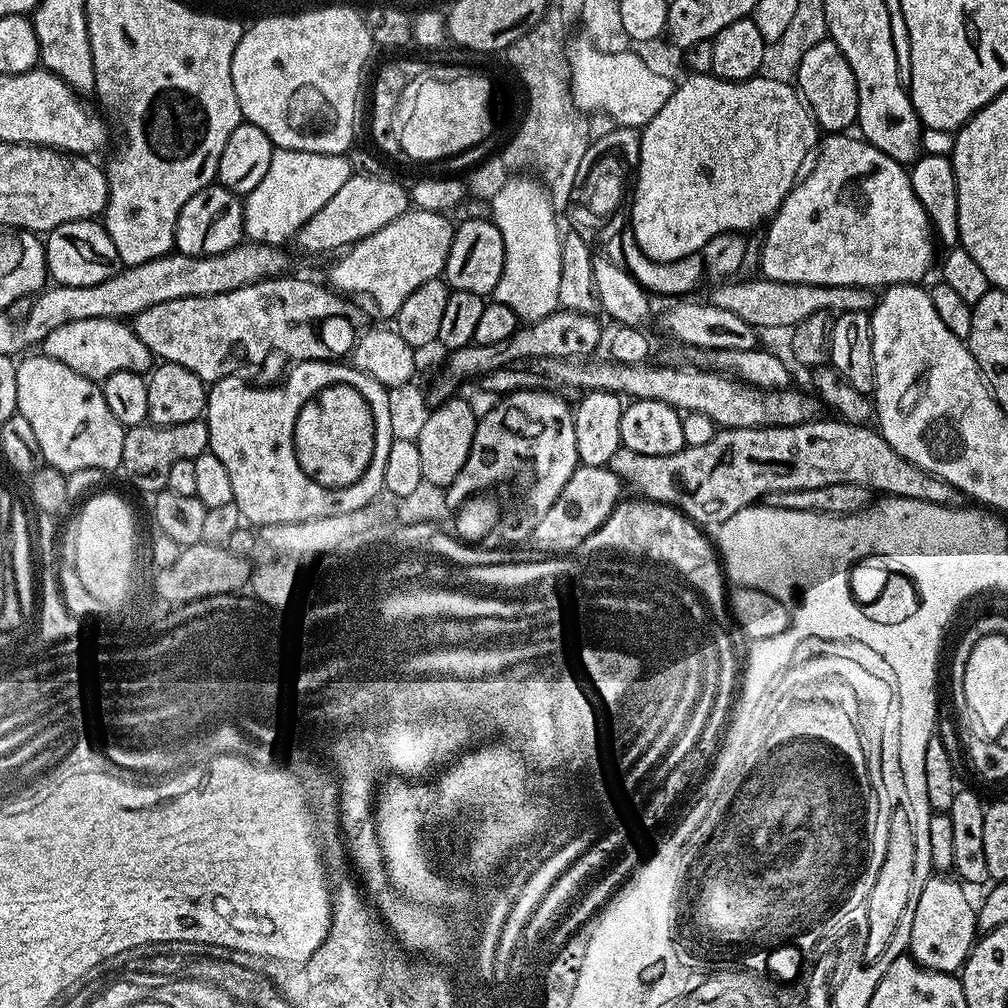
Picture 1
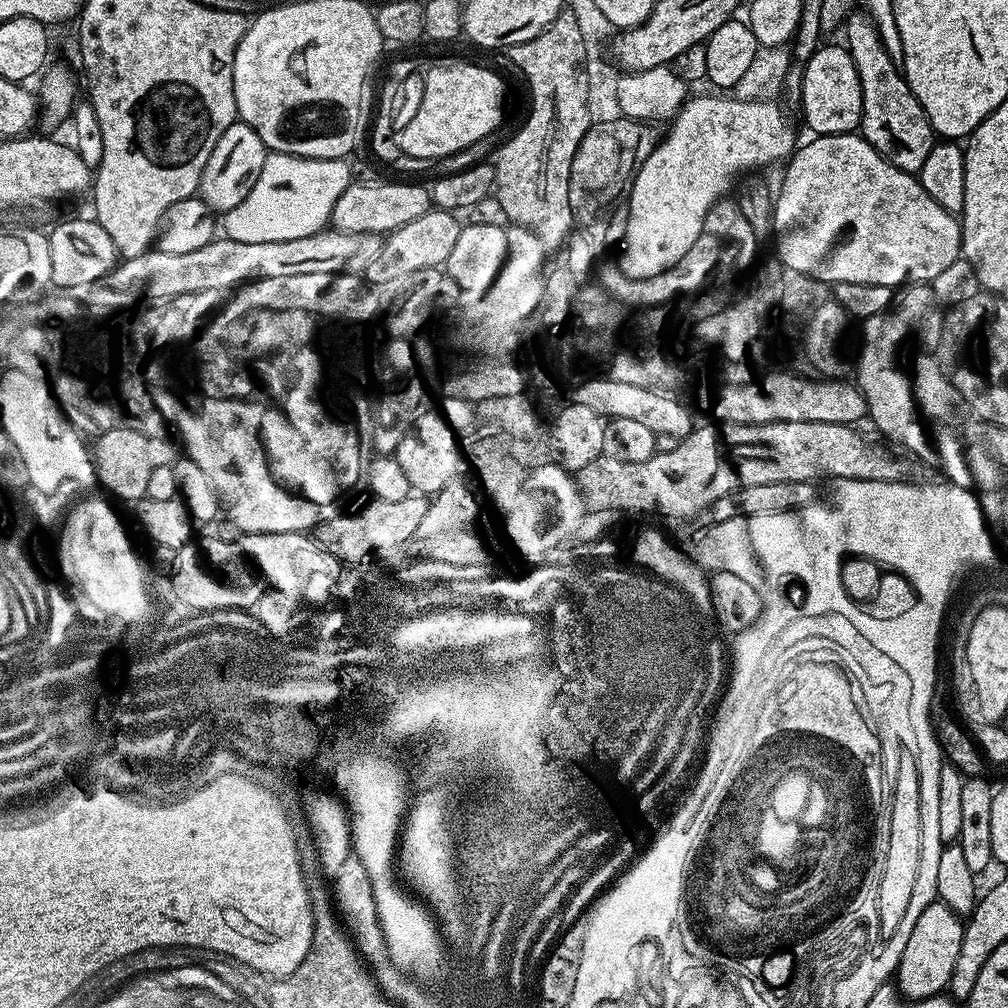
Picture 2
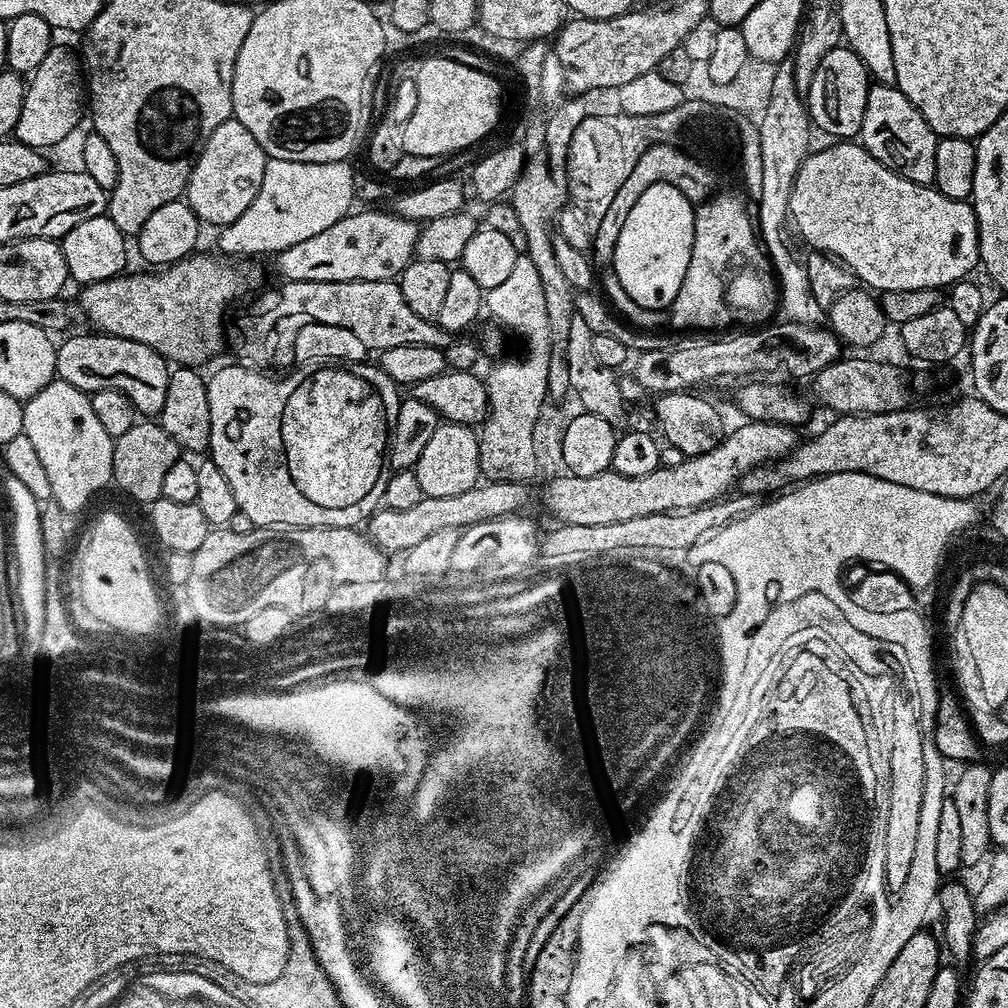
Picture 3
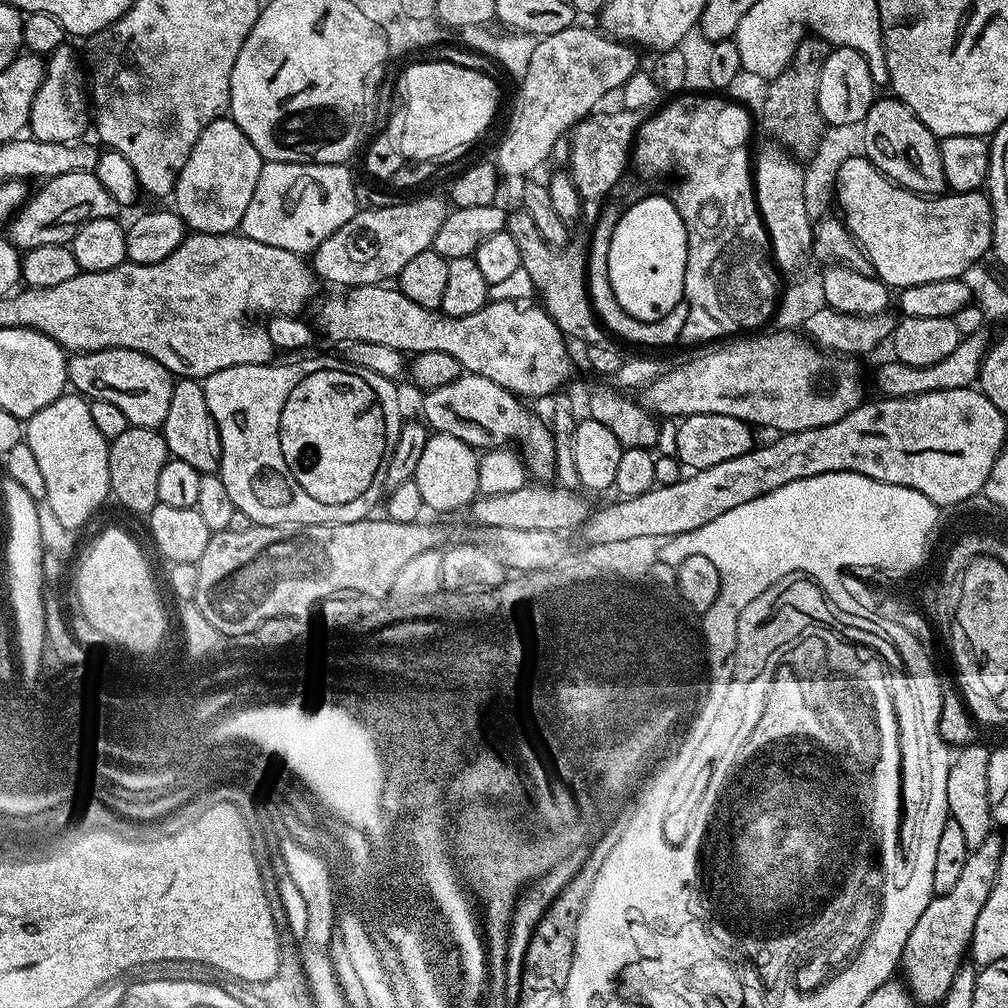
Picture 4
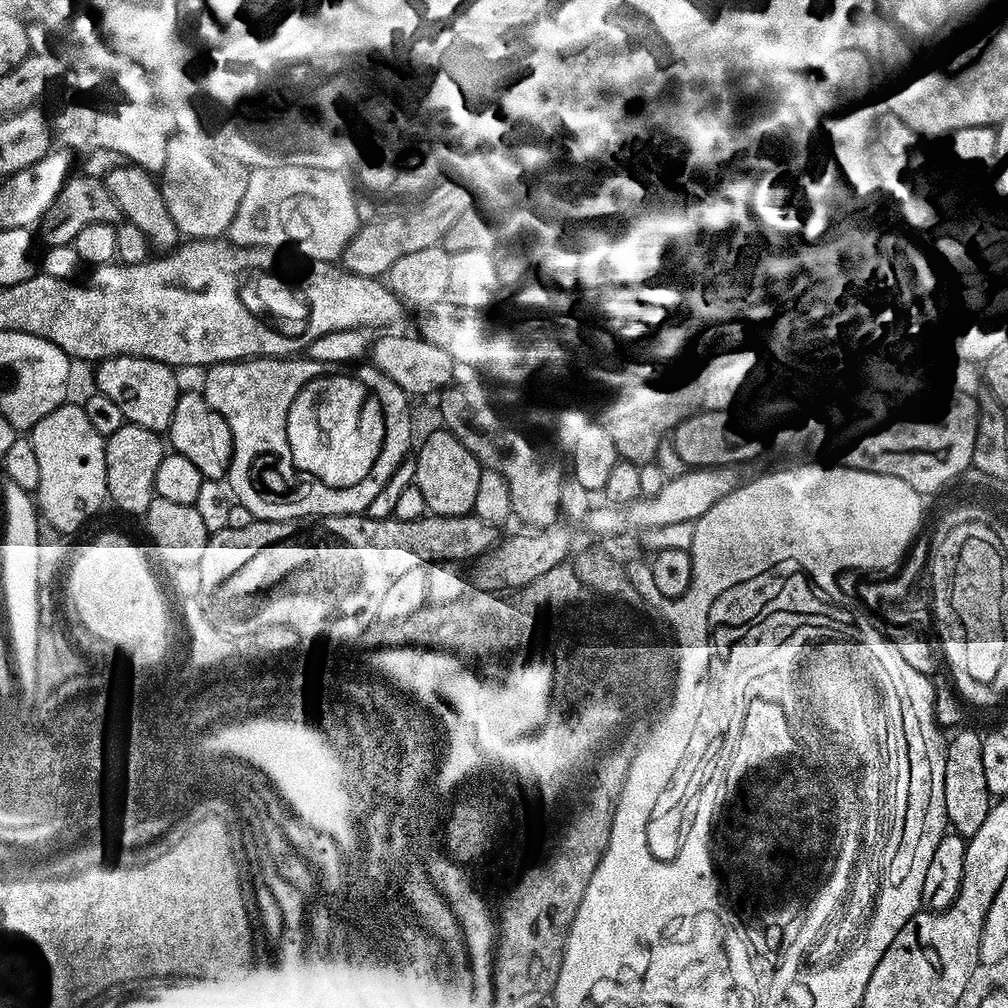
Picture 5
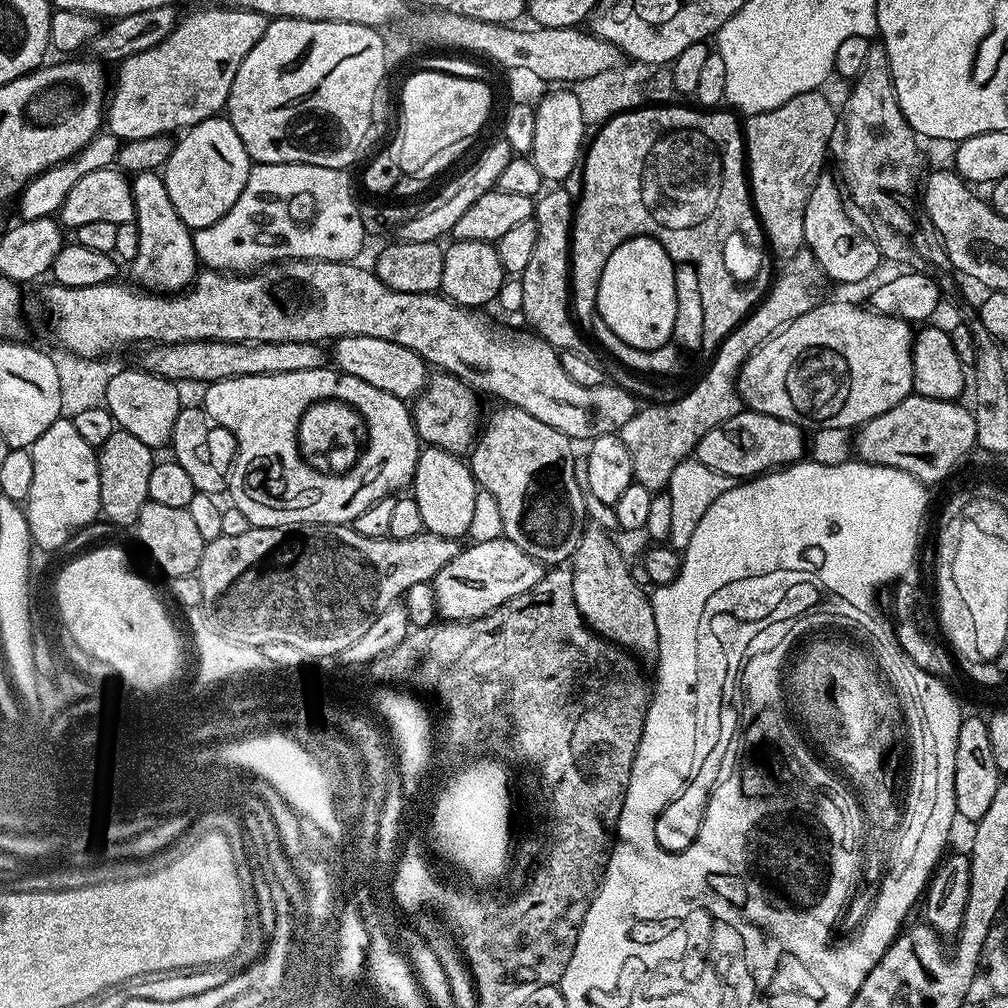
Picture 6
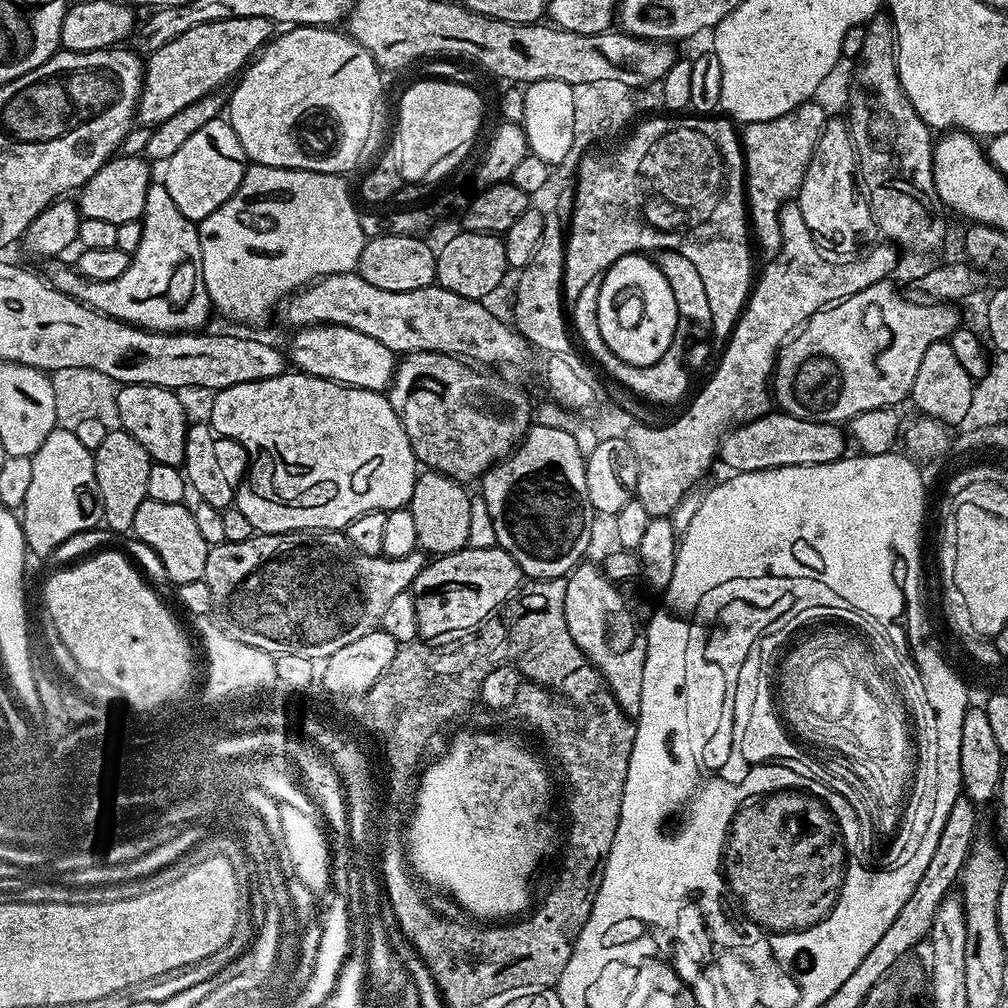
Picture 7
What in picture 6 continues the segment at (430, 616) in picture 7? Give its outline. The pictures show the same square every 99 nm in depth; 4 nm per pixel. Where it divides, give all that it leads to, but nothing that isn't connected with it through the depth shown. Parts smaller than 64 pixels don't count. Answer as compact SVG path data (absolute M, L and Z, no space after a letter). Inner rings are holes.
M503 538L494 542L472 542L461 547L458 558L447 566L438 570L435 580L431 581L432 589L436 595L436 611L445 621L467 621L482 619L490 614L496 607L502 606L508 599L517 598L520 594L526 594L535 584L544 578L545 565L540 564L522 546L514 546L514 542Z

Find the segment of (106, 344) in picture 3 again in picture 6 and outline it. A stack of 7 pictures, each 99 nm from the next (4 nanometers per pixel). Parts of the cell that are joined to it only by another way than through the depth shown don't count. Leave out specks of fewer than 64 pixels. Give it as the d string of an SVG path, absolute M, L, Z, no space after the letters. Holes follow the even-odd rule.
M140 366L124 368L121 372L111 373L103 403L123 431L134 434L138 442L146 442L148 448L159 450L171 441L174 422L182 407L176 388L179 388L177 381L168 380L157 372L146 372Z

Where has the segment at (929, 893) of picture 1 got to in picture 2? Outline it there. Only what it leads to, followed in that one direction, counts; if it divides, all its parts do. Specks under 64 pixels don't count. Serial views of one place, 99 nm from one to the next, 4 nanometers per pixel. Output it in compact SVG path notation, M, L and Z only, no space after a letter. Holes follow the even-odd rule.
M934 902L918 914L910 938L906 938L906 950L894 973L894 984L905 1001L925 1000L939 996L948 987L954 972L954 962L958 960L958 950L962 950L964 924L961 917L952 912L945 904Z

